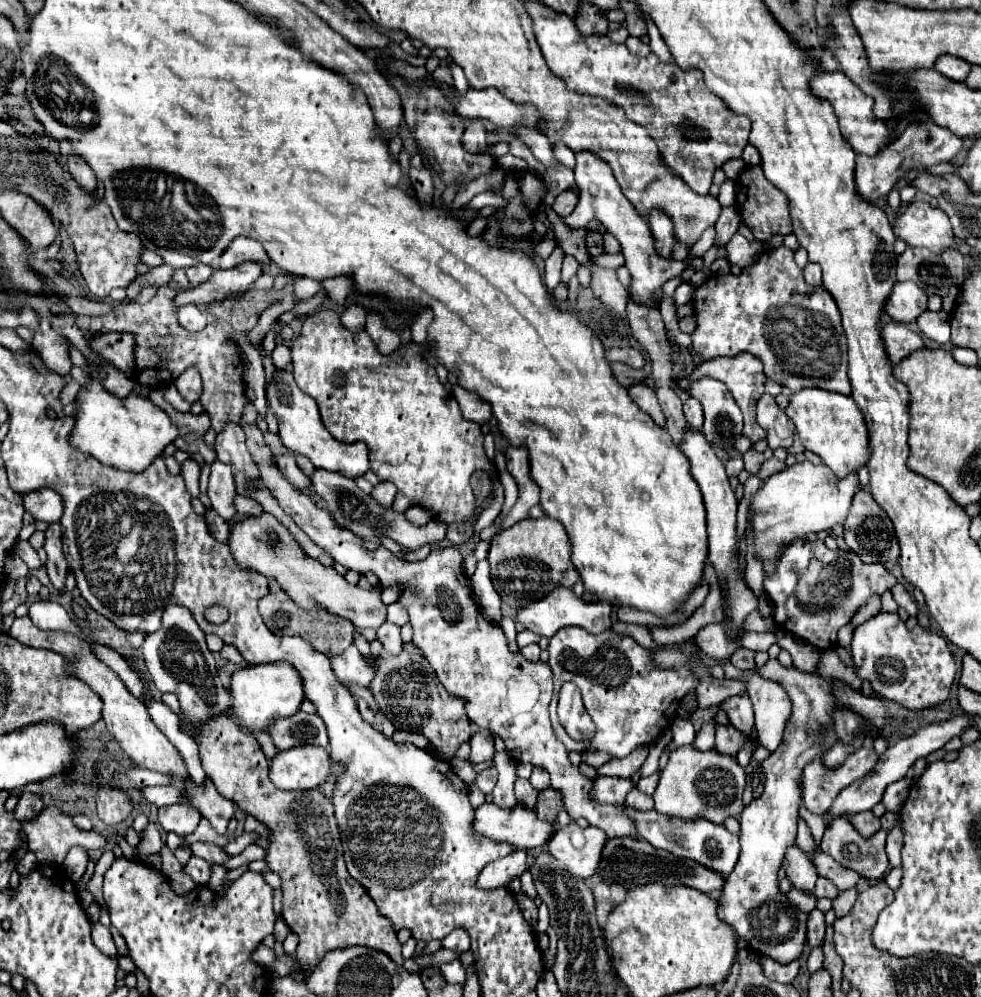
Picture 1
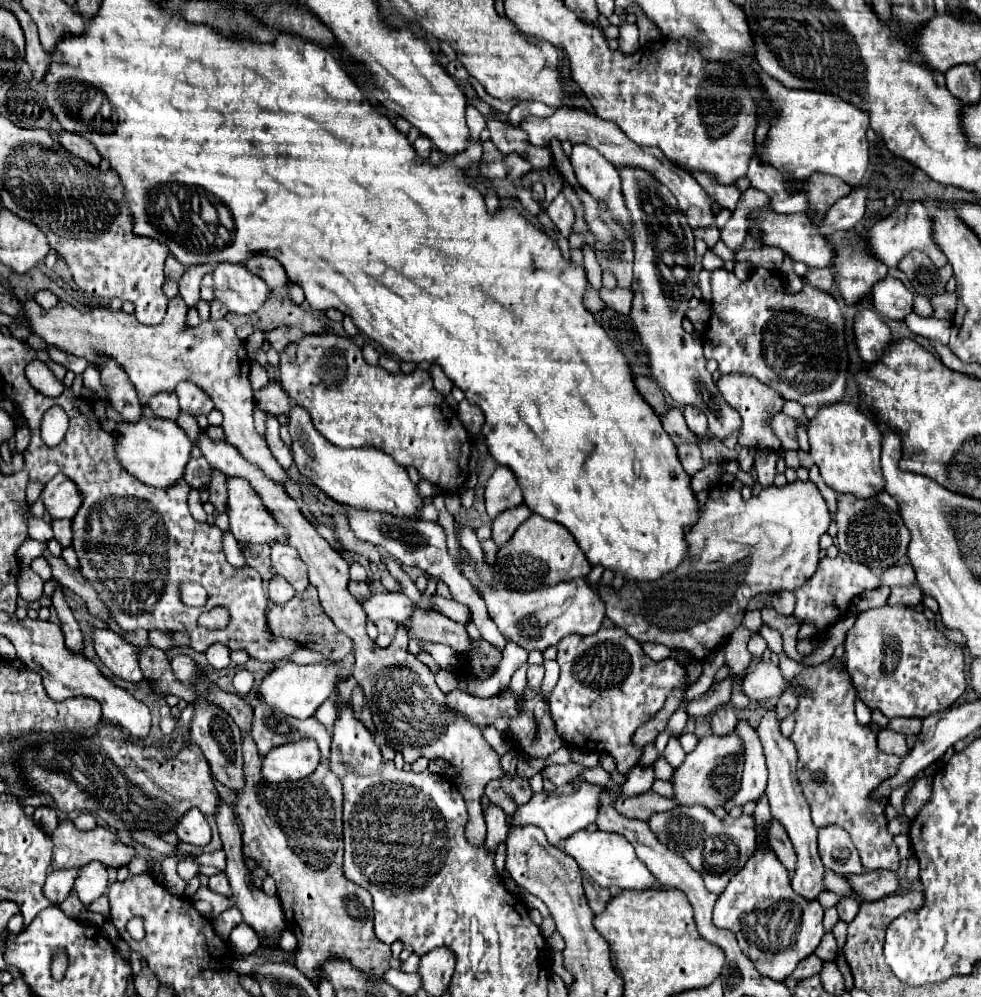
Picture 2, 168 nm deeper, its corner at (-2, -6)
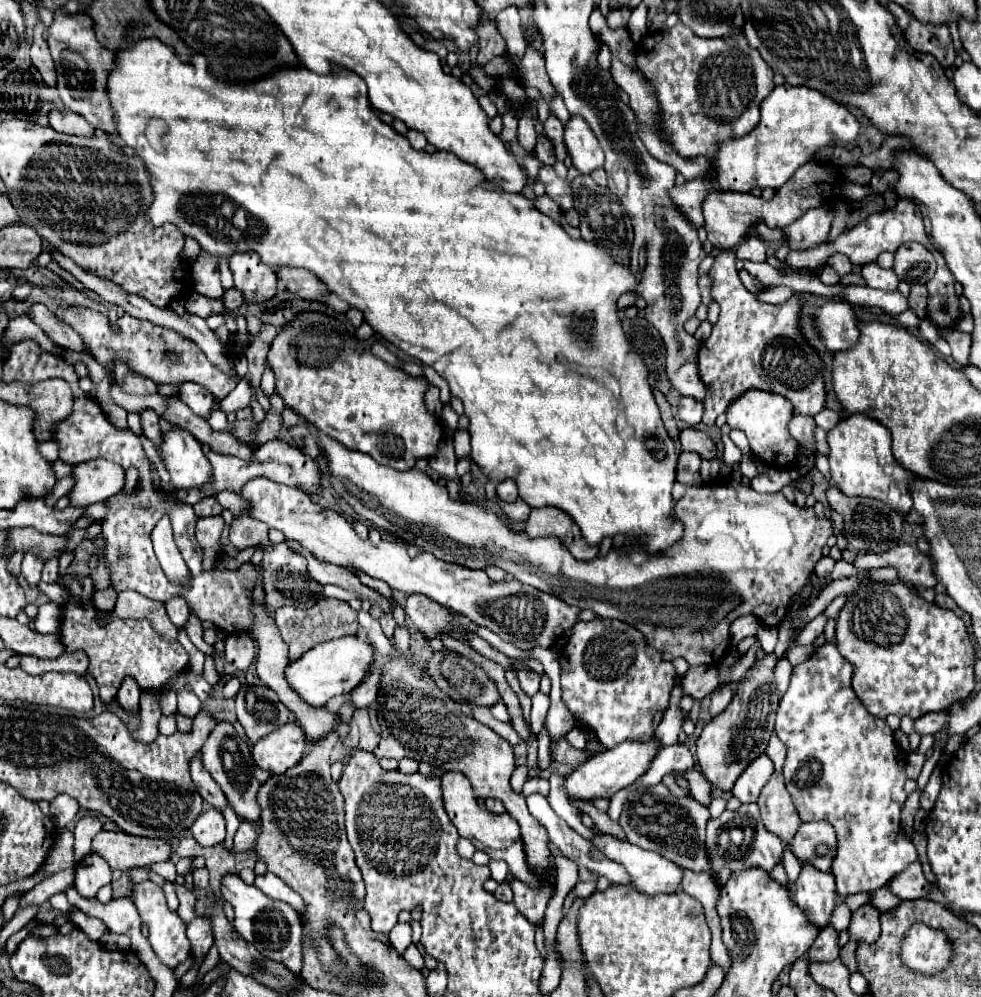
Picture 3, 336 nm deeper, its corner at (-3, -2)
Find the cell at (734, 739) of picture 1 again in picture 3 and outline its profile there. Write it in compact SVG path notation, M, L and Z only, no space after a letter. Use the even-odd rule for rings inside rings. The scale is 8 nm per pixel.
M725 685L723 689L713 691L711 693L711 707L709 707L711 717L717 717L719 713L723 713L727 709L727 705L731 703L731 699L733 699L733 691L731 691L729 685Z

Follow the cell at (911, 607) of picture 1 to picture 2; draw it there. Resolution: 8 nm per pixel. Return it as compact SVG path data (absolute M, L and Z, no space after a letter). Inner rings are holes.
M902 557L898 561L898 565L886 569L882 575L880 575L880 583L882 585L910 585L914 583L914 569L912 569L912 563Z

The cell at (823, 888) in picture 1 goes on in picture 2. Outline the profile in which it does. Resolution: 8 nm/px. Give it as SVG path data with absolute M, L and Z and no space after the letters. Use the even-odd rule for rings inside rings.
M842 897L842 901L838 903L840 919L842 919L844 923L850 923L850 921L854 919L854 915L858 913L858 907L860 907L860 903L858 903L856 899L852 899L852 897Z

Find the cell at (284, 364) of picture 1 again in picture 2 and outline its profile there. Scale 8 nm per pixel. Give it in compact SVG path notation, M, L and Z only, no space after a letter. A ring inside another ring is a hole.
M268 383L254 397L256 397L256 405L272 415L288 415L292 409L292 401L286 397L286 391L282 389L280 383Z

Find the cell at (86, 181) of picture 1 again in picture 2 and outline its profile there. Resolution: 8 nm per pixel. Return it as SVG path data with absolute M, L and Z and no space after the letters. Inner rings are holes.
M64 131L64 133L58 137L58 141L60 141L72 155L84 159L86 163L90 163L90 165L94 165L94 167L100 165L100 159L102 159L102 157L100 157L98 149L92 145L92 141L84 141L84 137L80 137L80 135L76 135L76 133L68 133L68 131Z

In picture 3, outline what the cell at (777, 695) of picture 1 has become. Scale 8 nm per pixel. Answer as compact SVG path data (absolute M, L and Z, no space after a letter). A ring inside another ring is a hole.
M801 863L801 875L795 881L795 901L805 909L817 925L825 927L829 923L829 915L837 903L835 877L831 873L823 873L809 863Z

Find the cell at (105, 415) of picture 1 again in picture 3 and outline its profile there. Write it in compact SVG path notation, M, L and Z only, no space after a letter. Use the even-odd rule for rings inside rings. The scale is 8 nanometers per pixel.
M171 427L169 431L165 431L161 435L159 455L161 455L161 461L165 463L167 473L171 475L171 485L175 489L199 487L209 477L209 463L207 463L207 457L203 455L203 451L201 451L201 443L197 439L193 439L191 433L185 431L185 429L181 429L181 427Z

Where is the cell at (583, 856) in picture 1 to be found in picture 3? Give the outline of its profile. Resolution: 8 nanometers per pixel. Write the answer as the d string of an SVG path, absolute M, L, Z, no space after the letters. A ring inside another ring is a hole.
M595 831L595 835L589 841L593 843L595 849L603 851L605 857L609 857L611 861L615 861L615 863L619 863L619 865L625 867L625 871L627 871L627 875L631 879L631 885L639 893L661 895L661 893L675 893L675 891L679 891L679 885L681 885L681 867L673 865L671 861L665 861L665 857L661 857L659 853L641 849L637 845L631 845L629 841L621 841L617 837L601 833L601 831Z

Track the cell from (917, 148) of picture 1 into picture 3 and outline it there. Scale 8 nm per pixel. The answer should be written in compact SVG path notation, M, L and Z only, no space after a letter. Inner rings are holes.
M817 207L809 209L799 221L785 227L785 237L789 237L789 247L795 251L811 249L823 241L827 241L829 227L833 223L833 209Z

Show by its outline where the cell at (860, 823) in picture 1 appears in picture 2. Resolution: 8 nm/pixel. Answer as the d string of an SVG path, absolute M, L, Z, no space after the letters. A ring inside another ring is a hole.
M830 657L830 661L814 665L804 669L796 679L802 687L802 695L798 695L798 705L794 709L794 731L790 735L792 743L798 751L798 781L802 785L802 793L810 805L812 823L816 827L820 825L840 825L846 829L852 837L854 847L860 853L860 863L868 869L890 869L896 871L900 867L902 859L898 857L898 849L894 845L894 837L888 833L888 819L886 819L886 807L890 801L874 801L872 791L878 789L892 773L896 773L896 765L900 765L898 755L890 755L878 749L876 745L876 733L870 729L870 725L860 725L854 713L854 687L850 683L848 673L844 671L844 661Z

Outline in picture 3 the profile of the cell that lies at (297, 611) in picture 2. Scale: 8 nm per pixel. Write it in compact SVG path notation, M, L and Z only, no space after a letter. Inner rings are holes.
M323 597L319 599L311 609L297 609L297 607L279 607L275 611L275 625L281 631L281 639L285 641L285 645L289 647L289 659L295 661L297 657L301 657L301 653L309 651L311 647L315 647L317 643L323 641L331 641L337 637L347 637L347 635L355 635L357 633L357 613L339 599L329 599Z

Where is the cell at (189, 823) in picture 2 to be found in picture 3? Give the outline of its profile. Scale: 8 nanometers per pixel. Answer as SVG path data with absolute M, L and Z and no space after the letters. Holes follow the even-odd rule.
M217 809L203 811L195 819L195 823L191 825L189 833L203 847L217 845L217 843L221 843L225 839L225 819L223 819L223 815Z

